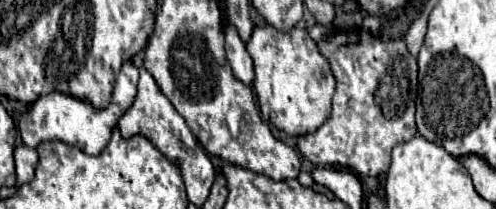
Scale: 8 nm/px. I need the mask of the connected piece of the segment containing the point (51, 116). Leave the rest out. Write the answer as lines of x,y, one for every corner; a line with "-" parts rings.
127,61
117,75
110,105
103,111
93,111
87,101
75,99
75,97
59,93
59,91
41,95
19,121
19,133
21,133
23,143
27,147
37,147
45,139
57,139
87,155
99,155
105,149
105,145
109,143
113,127
117,125
121,115
133,103
133,99
137,95
137,79
139,79
139,69
131,61

